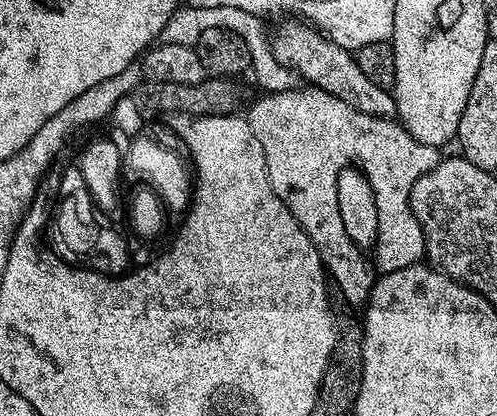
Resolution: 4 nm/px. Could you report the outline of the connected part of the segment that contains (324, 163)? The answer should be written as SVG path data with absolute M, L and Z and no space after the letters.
M301 84L296 90L262 94L262 98L247 113L247 121L251 132L255 132L255 140L259 140L259 148L263 148L267 176L273 191L333 190L333 174L339 176L339 172L352 166L362 170L375 192L375 208L379 208L379 232L375 247L379 269L377 266L376 269L381 274L390 274L399 272L399 268L418 265L425 258L425 237L409 203L411 188L419 176L437 166L438 147L419 144L419 140L408 134L400 121L367 116L351 108L351 104L343 104L343 100L331 96L326 90L320 90L318 86Z

